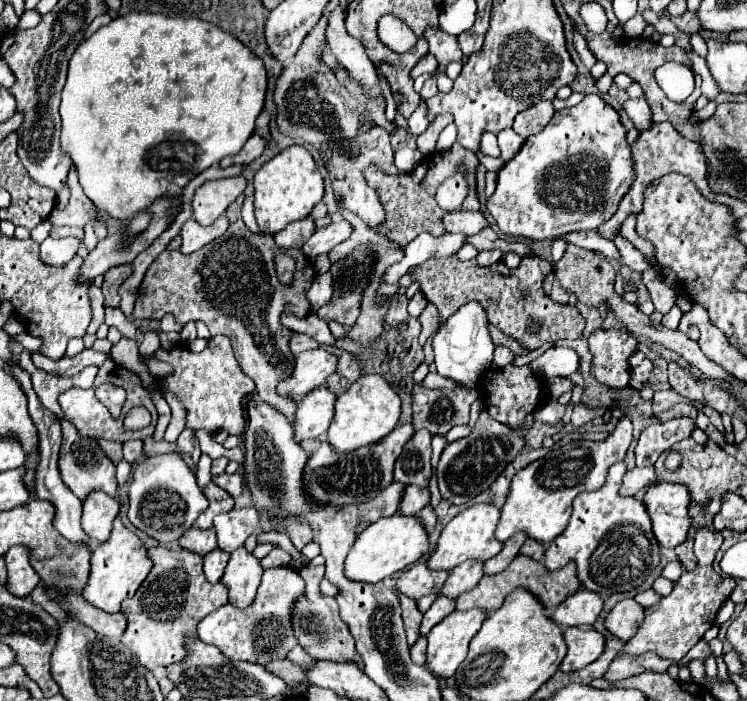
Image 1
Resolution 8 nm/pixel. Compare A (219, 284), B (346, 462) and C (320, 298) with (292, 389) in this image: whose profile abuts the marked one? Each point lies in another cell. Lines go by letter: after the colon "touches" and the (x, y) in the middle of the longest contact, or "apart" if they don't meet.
A: touches (284, 379)
B: apart
C: apart

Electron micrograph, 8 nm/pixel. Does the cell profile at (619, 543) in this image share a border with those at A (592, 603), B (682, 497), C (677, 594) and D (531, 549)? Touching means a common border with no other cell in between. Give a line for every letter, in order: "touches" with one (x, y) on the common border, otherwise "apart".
A: touches (594, 592)
B: touches (651, 524)
C: apart
D: touches (544, 553)

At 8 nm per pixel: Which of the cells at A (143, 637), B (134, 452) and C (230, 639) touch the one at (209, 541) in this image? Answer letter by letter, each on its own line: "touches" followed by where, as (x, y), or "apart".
A: touches (191, 551)
B: apart
C: apart

